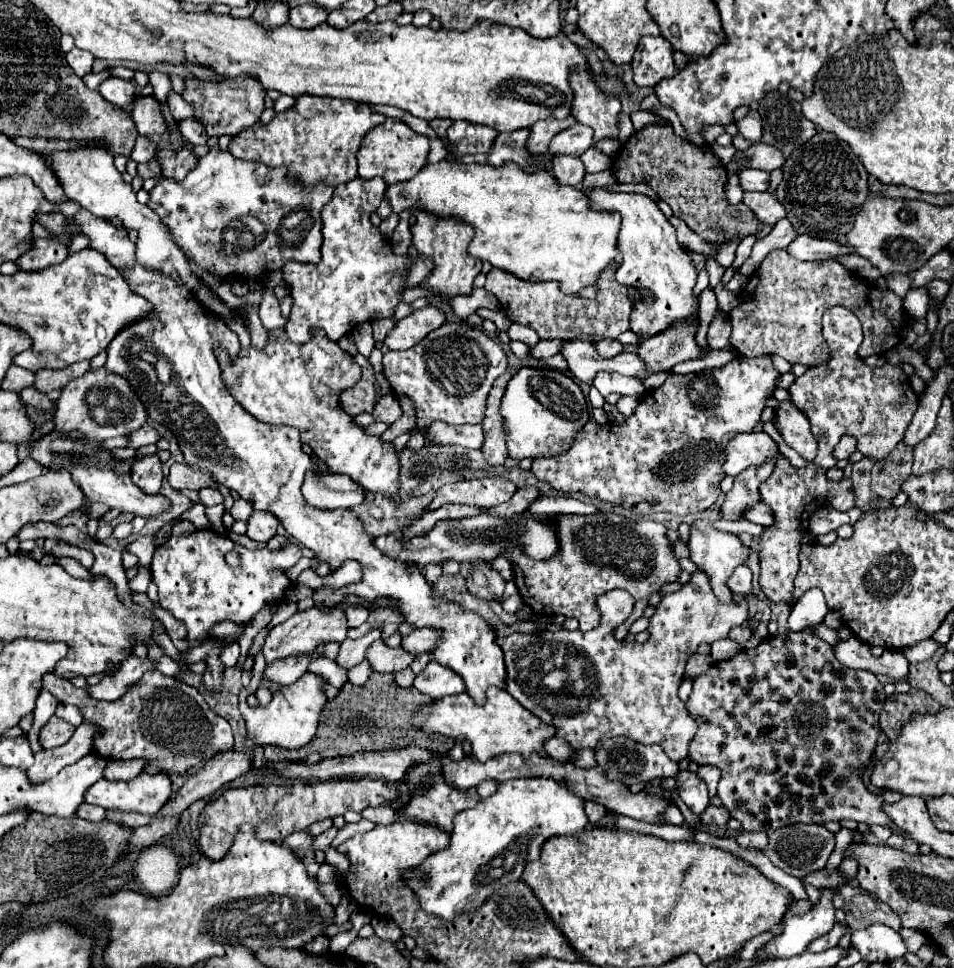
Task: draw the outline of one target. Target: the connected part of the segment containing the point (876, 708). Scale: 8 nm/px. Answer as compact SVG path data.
M805 628L801 632L787 632L787 634L779 634L779 636L769 636L765 638L759 646L751 648L751 650L741 650L739 654L735 654L729 660L723 662L715 662L705 674L697 676L693 680L693 692L687 700L687 710L691 712L691 716L695 718L695 722L699 724L699 730L695 734L695 738L691 740L689 746L689 758L695 760L697 764L711 764L721 768L721 782L719 782L719 798L723 802L723 806L731 812L731 816L735 820L741 822L743 830L747 832L757 832L757 830L777 830L781 826L789 826L789 824L797 824L797 822L805 822L805 824L825 824L831 820L855 820L855 822L867 822L867 824L881 824L881 826L889 826L893 832L909 838L905 832L901 832L881 810L883 806L883 798L871 794L863 780L861 780L861 768L865 764L869 764L869 760L873 758L881 728L879 728L879 714L883 710L885 704L885 690L883 684L877 680L875 674L867 672L867 670L851 670L845 668L835 656L833 656L833 646L823 642L817 632L813 628Z

